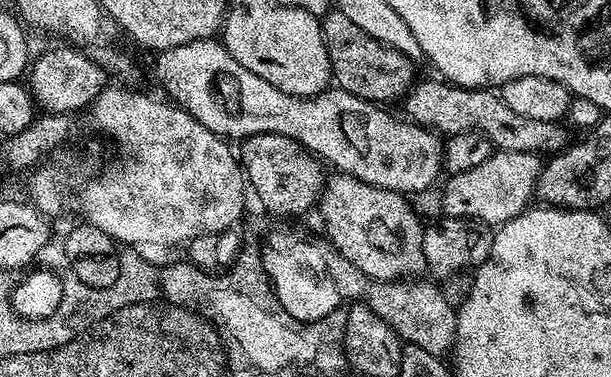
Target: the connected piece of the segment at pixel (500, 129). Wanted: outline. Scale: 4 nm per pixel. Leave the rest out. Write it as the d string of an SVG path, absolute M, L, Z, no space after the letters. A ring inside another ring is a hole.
M431 77L423 83L417 82L404 96L403 114L413 123L431 128L444 137L451 137L463 131L477 131L491 141L498 151L534 151L557 153L569 146L568 131L563 122L547 123L534 121L534 117L522 117L506 105L506 101L495 90L475 87L457 87L447 81Z

